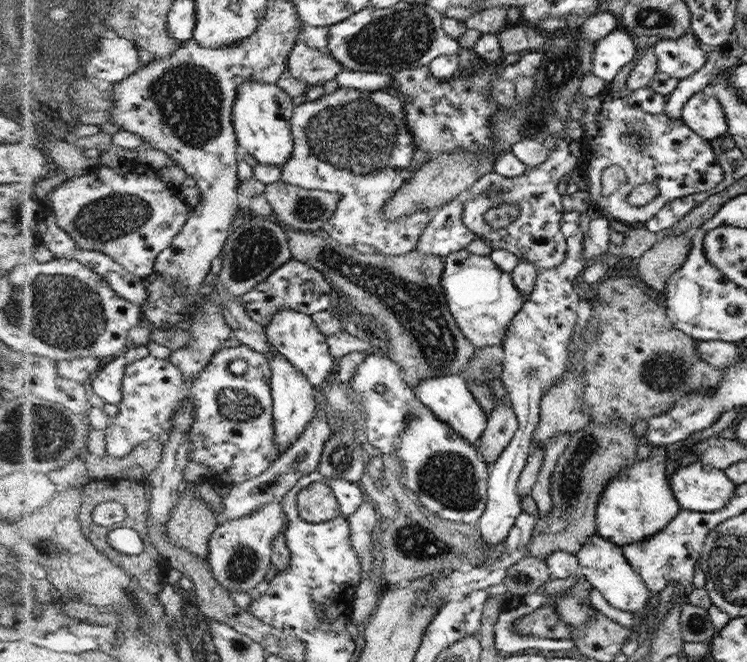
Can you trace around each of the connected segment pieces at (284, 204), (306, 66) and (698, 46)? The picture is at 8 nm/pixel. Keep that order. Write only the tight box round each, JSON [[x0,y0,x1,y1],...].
[[264,182,338,233],[286,41,344,89],[653,33,707,80]]

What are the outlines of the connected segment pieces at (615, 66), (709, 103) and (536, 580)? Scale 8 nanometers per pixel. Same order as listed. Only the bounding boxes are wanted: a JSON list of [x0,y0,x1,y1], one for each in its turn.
[[592,25,636,84],[681,90,729,142],[503,556,552,597]]

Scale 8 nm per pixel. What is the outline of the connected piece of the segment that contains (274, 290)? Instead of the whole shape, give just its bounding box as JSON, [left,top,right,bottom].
[243,259,332,326]

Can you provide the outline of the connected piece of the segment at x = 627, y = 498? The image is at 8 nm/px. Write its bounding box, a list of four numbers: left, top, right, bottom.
[597,447,681,547]

